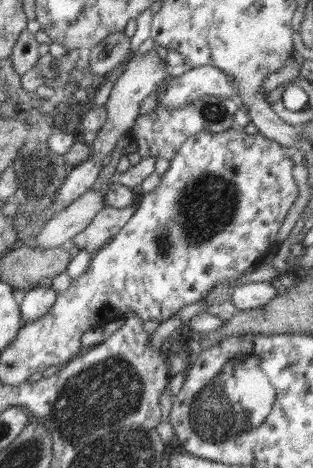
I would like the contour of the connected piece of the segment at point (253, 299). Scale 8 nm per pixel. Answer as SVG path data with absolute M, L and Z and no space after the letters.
M250 282L234 288L230 301L238 310L254 310L264 306L277 294L276 282Z

